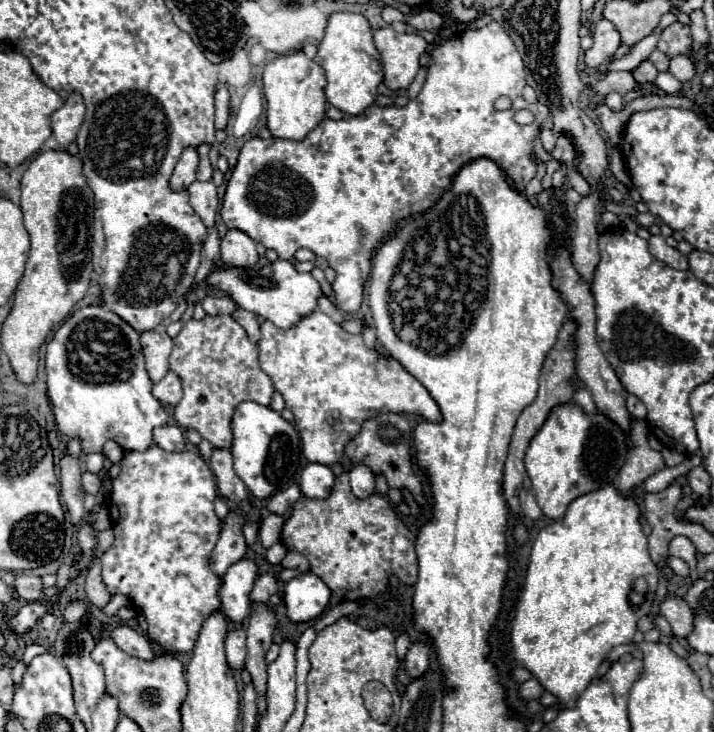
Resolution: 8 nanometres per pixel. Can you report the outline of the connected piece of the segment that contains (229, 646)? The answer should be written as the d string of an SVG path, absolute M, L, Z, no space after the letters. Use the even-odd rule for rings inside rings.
M244 630L228 632L224 644L226 644L228 666L232 670L242 670L244 668L244 658L246 658L246 632Z

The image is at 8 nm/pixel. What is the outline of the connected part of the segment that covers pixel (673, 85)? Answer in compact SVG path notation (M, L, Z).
M660 72L656 78L656 86L672 96L680 96L680 90L682 90L682 84L670 72Z

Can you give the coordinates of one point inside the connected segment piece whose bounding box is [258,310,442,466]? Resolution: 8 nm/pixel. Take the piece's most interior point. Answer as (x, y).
(330, 380)

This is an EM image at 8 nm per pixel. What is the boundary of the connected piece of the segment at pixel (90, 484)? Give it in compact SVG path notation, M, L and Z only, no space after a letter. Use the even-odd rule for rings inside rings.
M84 472L82 474L82 484L84 484L84 490L88 494L96 494L100 490L100 480L96 474L90 474L90 472Z

